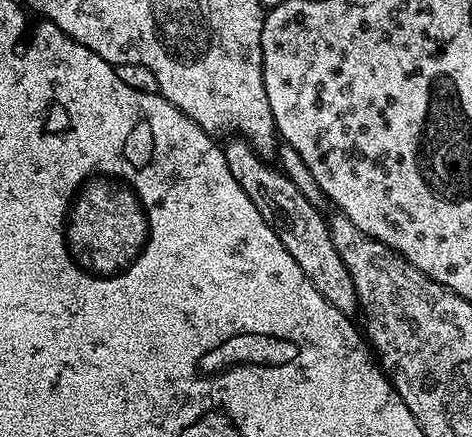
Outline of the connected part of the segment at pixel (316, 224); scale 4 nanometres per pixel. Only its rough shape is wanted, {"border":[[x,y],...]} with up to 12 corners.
{"border":[[243,138],[227,169],[307,281],[358,314],[322,208]]}

